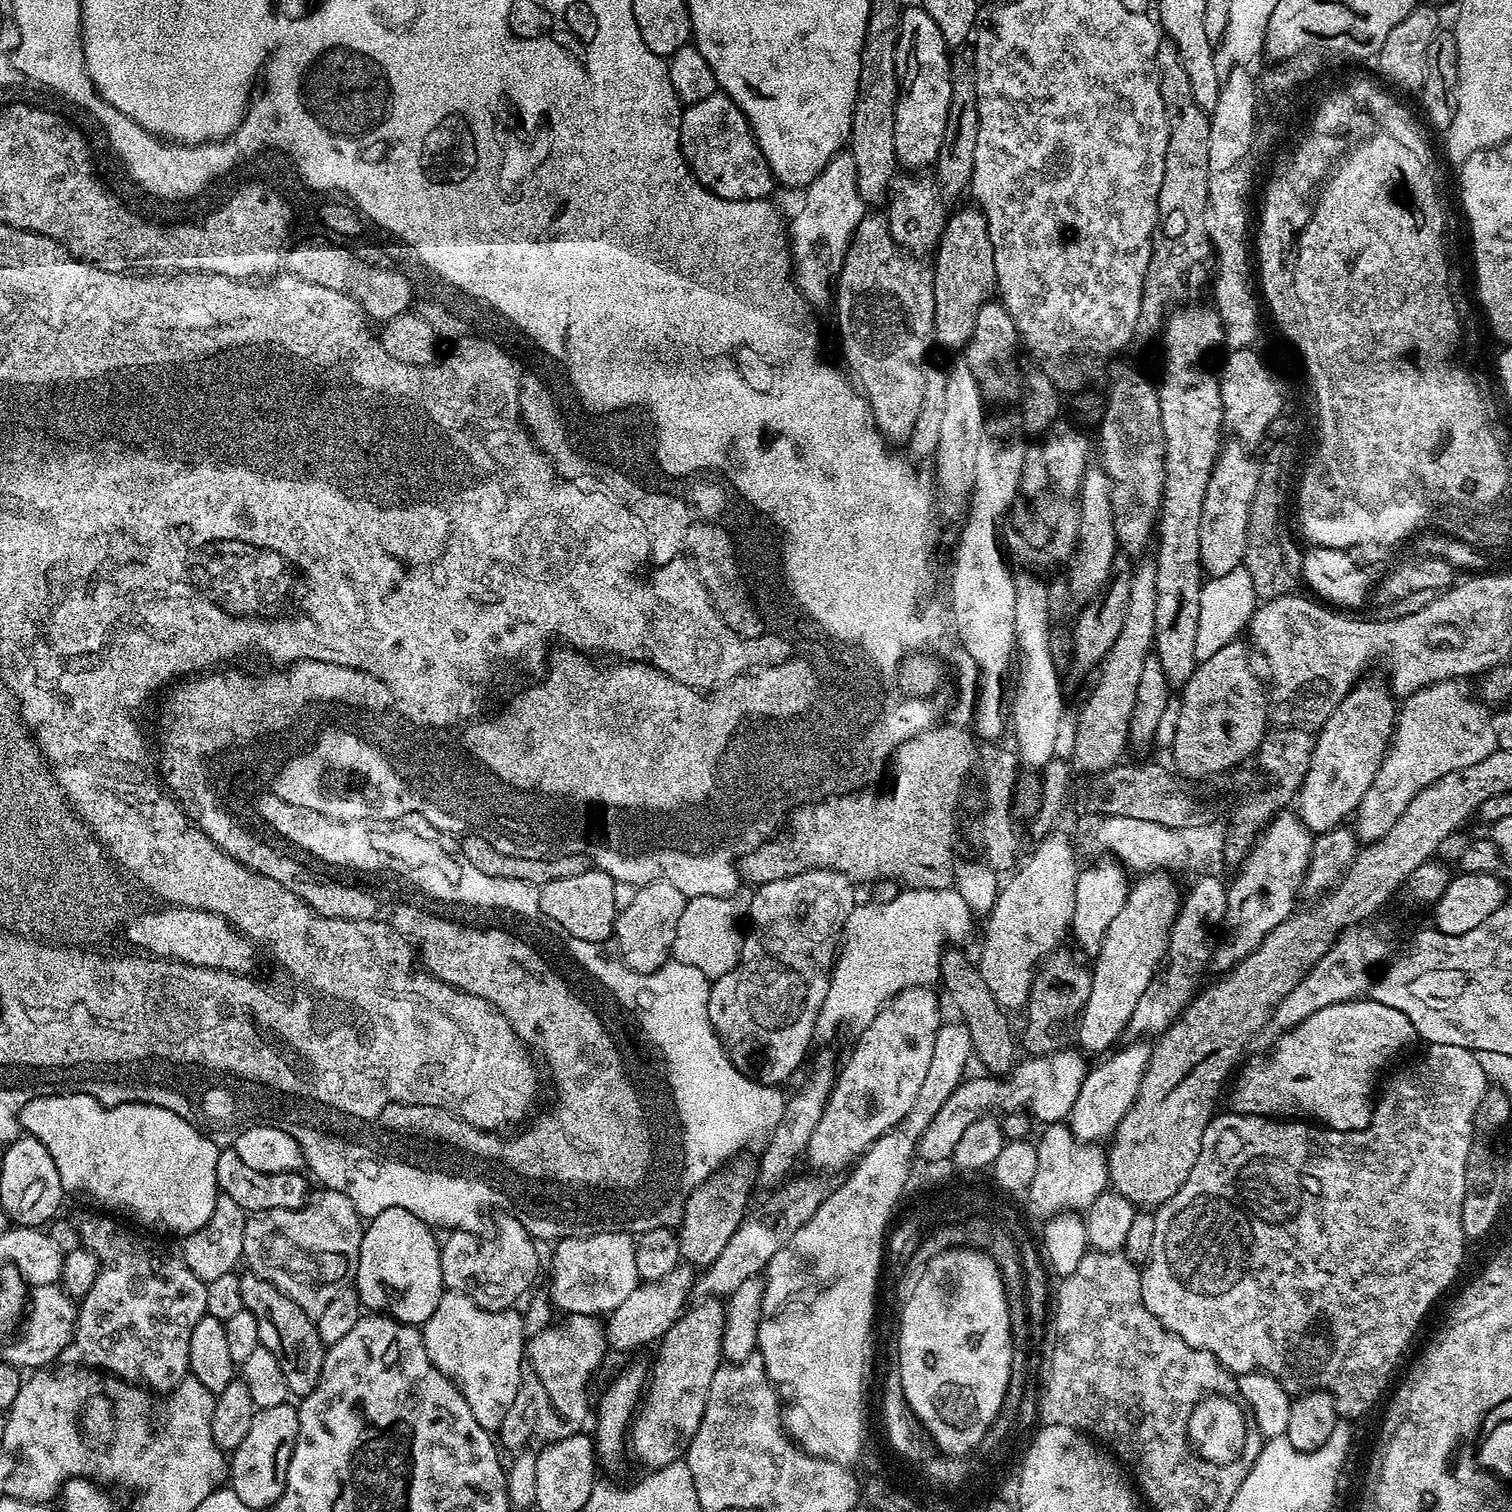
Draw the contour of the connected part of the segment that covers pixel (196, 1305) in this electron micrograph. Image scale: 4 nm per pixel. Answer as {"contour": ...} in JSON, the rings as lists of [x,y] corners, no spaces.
{"contour":[[[88,1216],[80,1224],[80,1236],[83,1247],[95,1254],[96,1259],[100,1262],[100,1272],[96,1276],[94,1286],[90,1286],[88,1293],[82,1297],[78,1304],[76,1314],[76,1332],[72,1335],[72,1340],[66,1346],[62,1360],[68,1366],[87,1366],[93,1370],[103,1370],[105,1373],[119,1376],[121,1380],[129,1382],[139,1382],[141,1385],[147,1386],[153,1393],[161,1392],[167,1394],[172,1389],[177,1388],[179,1384],[189,1375],[188,1359],[190,1358],[190,1334],[194,1334],[194,1326],[198,1326],[198,1322],[207,1313],[206,1294],[208,1293],[208,1285],[205,1281],[200,1280],[194,1274],[194,1270],[190,1270],[190,1266],[186,1266],[183,1251],[167,1248],[160,1240],[151,1240],[148,1236],[139,1236],[136,1232],[131,1232],[128,1228],[123,1228],[120,1224],[115,1224],[112,1220],[107,1220],[104,1216]]]}

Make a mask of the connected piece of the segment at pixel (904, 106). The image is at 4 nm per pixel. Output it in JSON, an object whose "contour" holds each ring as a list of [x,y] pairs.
{"contour":[[[905,7],[901,11],[900,37],[896,43],[896,79],[899,92],[896,97],[896,117],[894,118],[894,150],[901,169],[931,169],[936,163],[938,150],[942,146],[942,134],[946,134],[946,114],[950,106],[952,65],[949,52],[949,45],[945,44],[942,38],[942,30],[938,30],[938,22],[934,22],[934,18],[930,18],[930,14],[926,14],[924,8]]]}

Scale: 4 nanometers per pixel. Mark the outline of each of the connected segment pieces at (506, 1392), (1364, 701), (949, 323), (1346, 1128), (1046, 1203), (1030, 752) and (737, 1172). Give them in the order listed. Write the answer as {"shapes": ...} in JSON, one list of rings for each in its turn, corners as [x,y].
{"shapes":[[[[445,1291],[438,1302],[438,1310],[422,1326],[424,1345],[430,1358],[445,1376],[458,1385],[466,1398],[474,1418],[489,1430],[499,1429],[500,1423],[512,1408],[517,1407],[516,1395],[520,1392],[520,1375],[526,1372],[526,1337],[523,1328],[524,1317],[519,1311],[505,1310],[491,1312],[478,1306],[466,1294]]],[[[1361,679],[1342,698],[1342,702],[1330,714],[1328,721],[1320,725],[1315,737],[1313,756],[1306,772],[1305,780],[1301,784],[1298,795],[1298,817],[1312,834],[1328,832],[1332,828],[1341,827],[1355,813],[1362,802],[1366,790],[1370,790],[1370,782],[1374,782],[1374,774],[1378,774],[1378,766],[1384,760],[1384,754],[1390,747],[1394,736],[1394,725],[1398,715],[1398,704],[1394,699],[1387,683],[1376,680]]],[[[960,208],[949,215],[944,221],[944,233],[940,235],[940,242],[936,245],[934,261],[936,260],[936,276],[932,280],[934,290],[934,340],[944,348],[963,349],[971,338],[971,331],[981,319],[980,311],[984,308],[988,296],[995,297],[998,292],[996,282],[996,267],[994,266],[994,247],[990,242],[987,230],[987,220],[980,208]]],[[[1357,998],[1347,1000],[1341,1004],[1334,1006],[1326,1006],[1322,1010],[1318,1010],[1314,1014],[1310,1014],[1310,1018],[1306,1018],[1298,1026],[1287,1029],[1276,1040],[1276,1049],[1272,1052],[1269,1060],[1264,1060],[1261,1064],[1252,1064],[1240,1077],[1235,1077],[1236,1085],[1232,1088],[1232,1105],[1235,1111],[1246,1116],[1267,1116],[1269,1118],[1311,1118],[1313,1121],[1319,1122],[1323,1127],[1333,1128],[1334,1130],[1342,1130],[1343,1132],[1357,1132],[1363,1128],[1367,1128],[1372,1123],[1372,1109],[1374,1107],[1374,1095],[1372,1096],[1372,1083],[1376,1080],[1376,1075],[1407,1046],[1411,1040],[1417,1039],[1414,1026],[1410,1022],[1410,1018],[1406,1018],[1406,1014],[1402,1014],[1398,1010],[1394,1010],[1390,1006],[1382,1006],[1382,1002],[1371,998]]],[[[1067,1123],[1052,1124],[1035,1141],[1037,1152],[1037,1170],[1034,1172],[1032,1184],[1026,1189],[1028,1196],[1027,1211],[1032,1216],[1038,1212],[1049,1212],[1055,1216],[1058,1212],[1083,1213],[1108,1187],[1108,1154],[1103,1147],[1093,1146],[1091,1143],[1081,1143],[1072,1135]]],[[[1020,624],[1016,628],[1018,684],[1010,698],[1010,724],[1016,728],[1016,748],[1028,768],[1042,770],[1055,759],[1064,718],[1064,696],[1058,666],[1051,652],[1051,631],[1044,624]]],[[[740,1162],[729,1163],[697,1186],[688,1196],[684,1214],[678,1221],[680,1259],[697,1269],[706,1269],[718,1254],[722,1254],[726,1242],[730,1242],[730,1234],[734,1234],[745,1219],[744,1203],[752,1192],[752,1168],[736,1163]]]]}

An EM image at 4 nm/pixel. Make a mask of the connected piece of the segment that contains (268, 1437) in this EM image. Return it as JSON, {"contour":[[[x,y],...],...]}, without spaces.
{"contour":[[[291,1403],[261,1408],[250,1422],[246,1438],[230,1456],[230,1487],[246,1506],[253,1510],[271,1509],[276,1499],[284,1493],[290,1458],[294,1454],[296,1439],[300,1433],[300,1413]]]}

